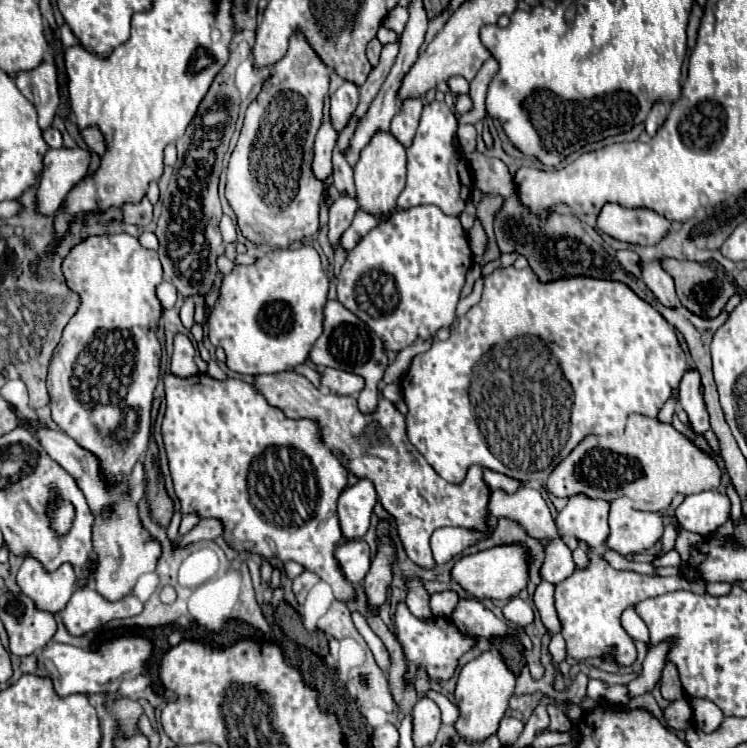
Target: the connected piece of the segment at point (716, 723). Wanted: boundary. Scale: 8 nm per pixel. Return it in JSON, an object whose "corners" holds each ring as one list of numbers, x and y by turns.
{"corners":[[693,700,693,712,695,712,695,726,703,732,715,732,723,724,723,712,717,708,717,704,709,700]]}

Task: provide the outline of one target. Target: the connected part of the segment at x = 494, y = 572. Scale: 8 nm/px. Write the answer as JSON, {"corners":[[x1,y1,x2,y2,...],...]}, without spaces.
{"corners":[[503,544,481,550,477,554,463,556,455,562,451,574,453,578,477,600,491,598,491,600,511,600,517,596,529,582,529,558,531,552,523,544]]}

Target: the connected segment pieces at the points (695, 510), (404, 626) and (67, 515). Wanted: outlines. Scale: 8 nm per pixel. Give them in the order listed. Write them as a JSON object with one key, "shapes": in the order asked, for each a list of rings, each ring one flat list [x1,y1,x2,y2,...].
{"shapes":[[[705,490,699,494,691,494,683,500,683,504,675,510,679,524,695,534,709,536,719,526,727,522,731,514,731,500,725,492]],[[399,604,395,612,395,628,397,628,397,640,403,646,405,658,407,658,407,674,405,678,413,682,415,678,415,666,423,664,427,668,429,678,435,680,449,680,457,668,457,660,473,646,473,640,463,636,457,626,449,618,429,618,429,620,419,620,415,618,407,604]],[[59,502,57,510,51,514,51,520,53,520,53,528,59,532,59,534,65,534,73,522,73,506,71,504,65,504,65,502]]]}

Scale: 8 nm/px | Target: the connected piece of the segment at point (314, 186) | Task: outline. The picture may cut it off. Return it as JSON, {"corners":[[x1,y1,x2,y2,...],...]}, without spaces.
{"corners":[[299,32,291,38,285,58,275,66,277,72,265,82,261,94,249,104,245,112,245,122,227,166,225,198,233,212,237,200,239,226,241,218,245,218,243,222,247,230,253,230,251,234,243,234,247,240,255,244,287,248,293,242,317,234,319,230,319,202,323,182,315,178,311,164,313,140,321,126,323,102,329,90,329,70]]}

